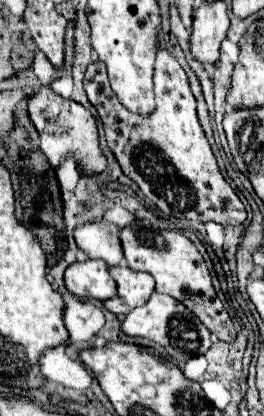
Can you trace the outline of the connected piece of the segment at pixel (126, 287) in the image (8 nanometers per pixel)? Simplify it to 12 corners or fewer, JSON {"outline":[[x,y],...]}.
{"outline":[[113,266],[117,296],[103,306],[117,316],[143,306],[155,292],[153,276]]}

